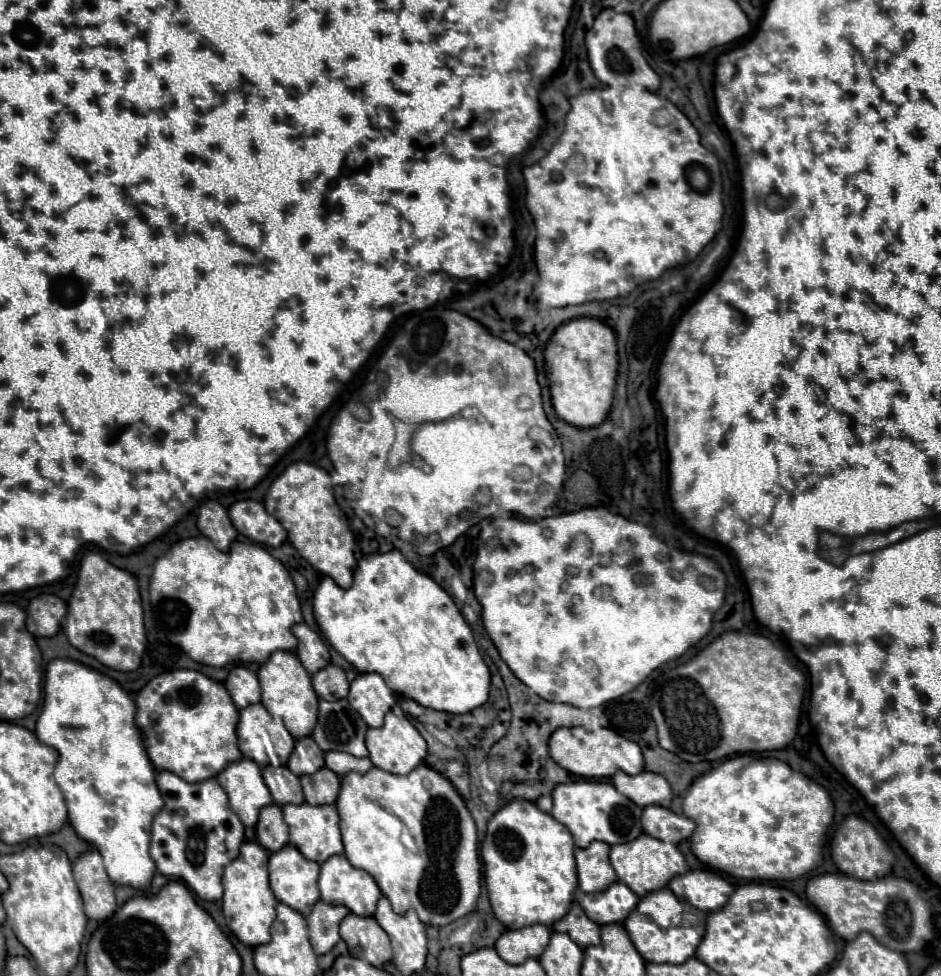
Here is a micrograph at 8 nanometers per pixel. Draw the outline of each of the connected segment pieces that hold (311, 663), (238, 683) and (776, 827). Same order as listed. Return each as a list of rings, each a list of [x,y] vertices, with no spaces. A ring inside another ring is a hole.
[[[305,623],[293,625],[293,633],[299,641],[295,653],[301,659],[303,667],[309,673],[317,673],[319,669],[323,669],[329,663],[329,649],[327,649],[325,641],[321,639],[321,635],[315,633],[313,629],[309,629]]]
[[[237,665],[229,671],[229,675],[225,679],[225,687],[227,687],[233,703],[237,705],[237,709],[245,709],[247,705],[261,701],[257,675],[243,665]]]
[[[745,753],[733,755],[697,777],[683,799],[683,813],[697,825],[691,837],[691,851],[705,865],[749,881],[789,881],[819,865],[823,835],[833,821],[833,801],[821,785],[793,771],[787,763],[775,757]]]

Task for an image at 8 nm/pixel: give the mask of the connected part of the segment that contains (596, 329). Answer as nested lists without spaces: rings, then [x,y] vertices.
[[[595,317],[563,323],[545,347],[545,367],[557,417],[575,427],[599,425],[609,413],[617,377],[617,343],[613,329]]]

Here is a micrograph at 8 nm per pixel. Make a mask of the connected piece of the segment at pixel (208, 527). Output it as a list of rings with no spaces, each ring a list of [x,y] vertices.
[[[205,499],[199,505],[199,517],[197,517],[199,531],[213,541],[213,545],[219,551],[227,551],[231,541],[235,541],[237,531],[229,521],[229,515],[223,505],[219,505],[213,499]]]

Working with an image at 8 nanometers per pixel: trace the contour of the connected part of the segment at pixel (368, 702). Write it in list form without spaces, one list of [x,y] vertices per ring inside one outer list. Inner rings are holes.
[[[361,673],[351,681],[347,701],[369,727],[381,727],[385,713],[393,707],[393,691],[377,673]]]

